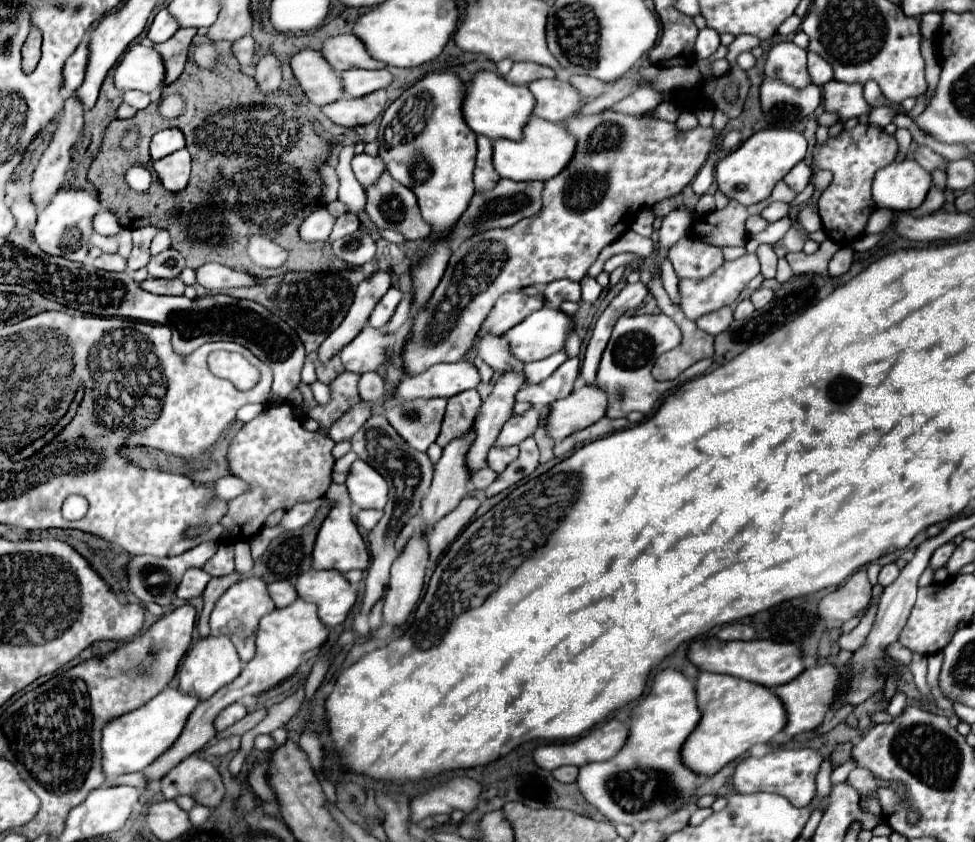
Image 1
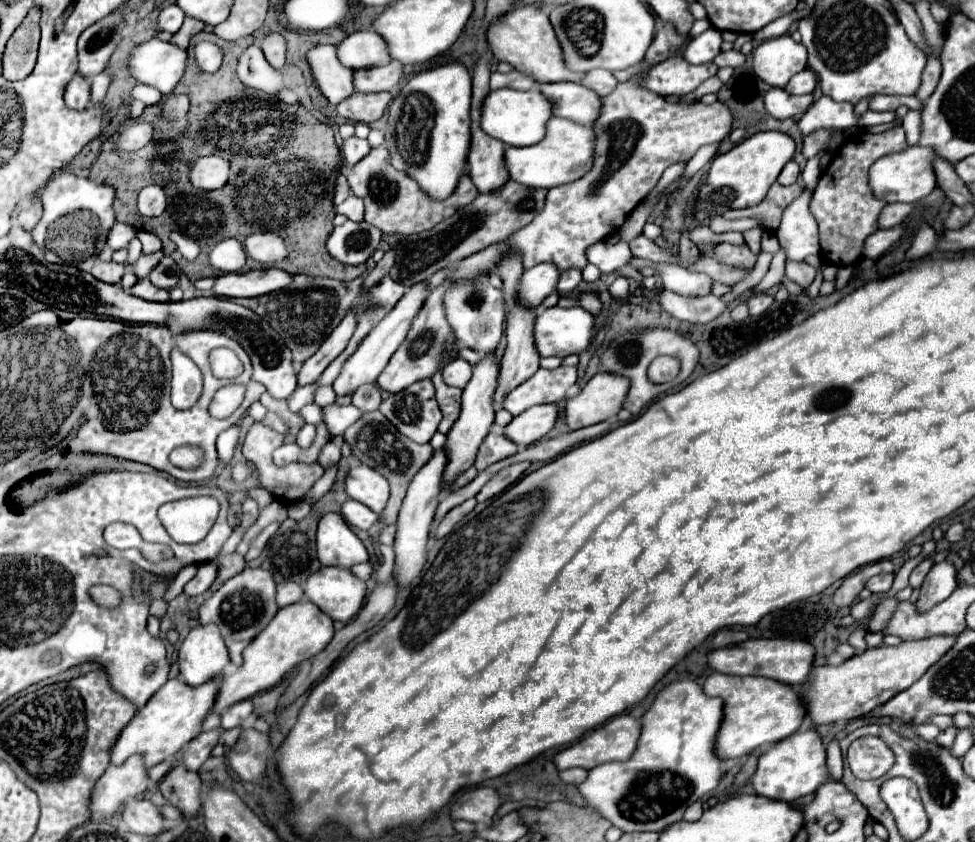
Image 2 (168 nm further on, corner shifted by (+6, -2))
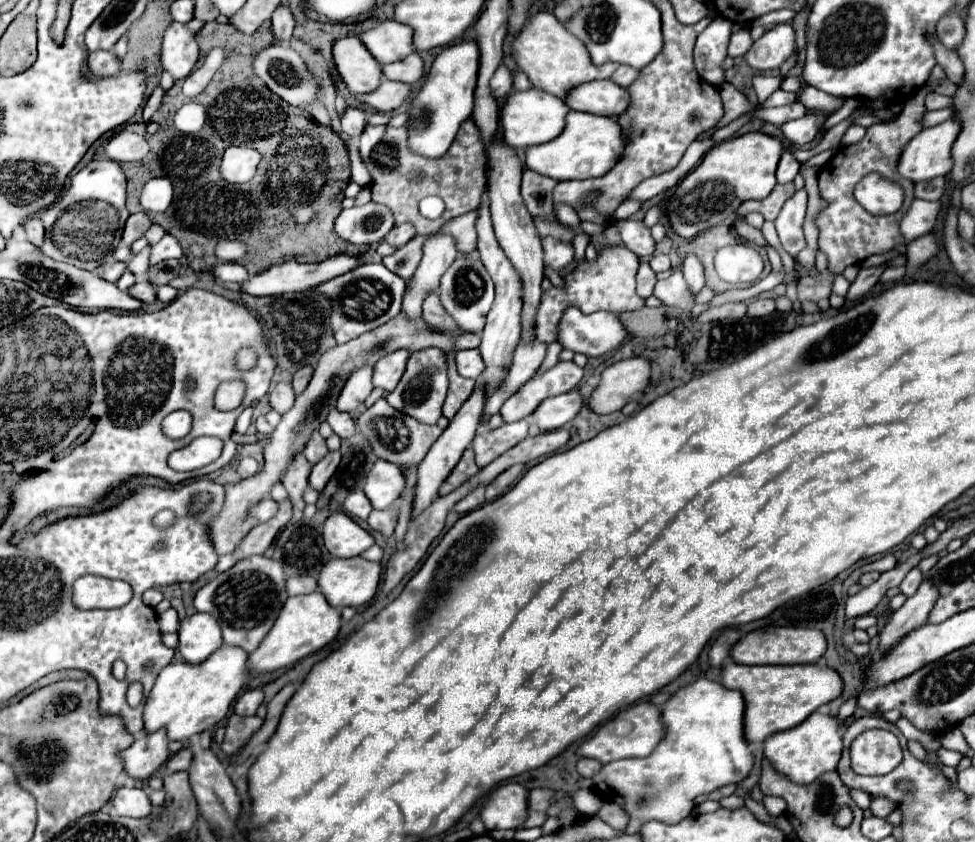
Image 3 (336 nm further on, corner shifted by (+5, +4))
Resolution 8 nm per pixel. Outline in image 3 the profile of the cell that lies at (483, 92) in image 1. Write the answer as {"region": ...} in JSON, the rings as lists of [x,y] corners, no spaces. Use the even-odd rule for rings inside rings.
{"region":[[[531,87],[527,91],[513,91],[501,105],[499,115],[501,115],[501,127],[503,127],[503,141],[515,149],[525,149],[531,145],[541,145],[547,143],[551,139],[555,139],[563,127],[565,127],[565,115],[567,115],[569,107],[565,105],[563,99]]]}

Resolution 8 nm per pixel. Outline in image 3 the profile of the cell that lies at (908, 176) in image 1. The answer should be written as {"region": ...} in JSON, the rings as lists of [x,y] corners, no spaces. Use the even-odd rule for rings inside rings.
{"region":[[[945,121],[917,133],[901,151],[897,173],[913,183],[931,181],[951,169],[951,147],[957,137],[957,121]]]}

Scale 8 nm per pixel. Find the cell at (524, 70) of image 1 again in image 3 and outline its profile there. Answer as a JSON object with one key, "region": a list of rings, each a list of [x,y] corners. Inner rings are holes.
{"region":[[[501,65],[493,75],[493,93],[497,93],[497,99],[503,99],[505,95],[511,93],[511,89],[513,89],[513,75],[505,65]]]}

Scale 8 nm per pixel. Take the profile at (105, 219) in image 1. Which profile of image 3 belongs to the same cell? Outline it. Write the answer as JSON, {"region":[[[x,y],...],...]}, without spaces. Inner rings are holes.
{"region":[[[135,213],[135,215],[131,215],[131,217],[127,219],[121,241],[123,241],[125,245],[131,245],[135,239],[143,237],[143,233],[145,233],[149,227],[151,227],[149,217],[147,217],[145,213]]]}

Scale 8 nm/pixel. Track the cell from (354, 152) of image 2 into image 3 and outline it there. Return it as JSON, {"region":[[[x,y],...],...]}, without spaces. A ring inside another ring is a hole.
{"region":[[[347,107],[345,113],[341,115],[341,127],[347,135],[359,137],[365,129],[365,111],[357,107]]]}

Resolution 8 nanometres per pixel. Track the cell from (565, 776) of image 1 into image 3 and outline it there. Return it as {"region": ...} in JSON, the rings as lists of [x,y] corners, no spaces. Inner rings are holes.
{"region":[[[579,759],[577,761],[577,773],[581,777],[593,777],[599,769],[601,769],[599,761],[593,761],[593,759]]]}

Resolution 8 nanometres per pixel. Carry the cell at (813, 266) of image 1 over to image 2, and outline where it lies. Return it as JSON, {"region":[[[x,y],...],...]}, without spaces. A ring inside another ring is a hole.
{"region":[[[788,261],[786,263],[786,277],[790,281],[802,285],[802,287],[808,287],[816,277],[816,269],[810,267],[808,263],[802,263],[802,261],[800,263],[798,261]]]}

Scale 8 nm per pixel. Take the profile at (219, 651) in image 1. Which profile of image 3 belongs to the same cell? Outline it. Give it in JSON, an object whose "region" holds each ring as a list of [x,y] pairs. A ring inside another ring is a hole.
{"region":[[[195,613],[181,621],[179,627],[179,651],[191,665],[199,665],[211,653],[223,645],[221,629],[209,613]]]}

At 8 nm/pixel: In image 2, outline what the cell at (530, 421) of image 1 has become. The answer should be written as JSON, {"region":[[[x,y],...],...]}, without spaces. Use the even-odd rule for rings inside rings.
{"region":[[[534,405],[526,409],[520,417],[514,417],[506,427],[504,435],[518,443],[520,447],[528,447],[540,441],[556,423],[558,407],[556,405]]]}

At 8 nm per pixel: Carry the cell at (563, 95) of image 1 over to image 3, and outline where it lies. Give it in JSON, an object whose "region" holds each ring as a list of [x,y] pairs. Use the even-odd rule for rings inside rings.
{"region":[[[603,79],[603,81],[589,81],[573,87],[565,95],[565,103],[569,105],[569,109],[575,111],[615,117],[617,113],[625,111],[629,97],[623,87],[613,85],[613,81],[609,79]]]}

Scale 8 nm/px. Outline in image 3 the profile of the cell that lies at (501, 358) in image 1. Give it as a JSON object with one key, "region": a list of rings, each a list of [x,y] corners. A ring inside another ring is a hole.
{"region":[[[457,257],[453,261],[453,265],[441,277],[439,295],[441,295],[441,303],[443,303],[445,311],[455,319],[457,327],[463,333],[479,335],[483,331],[485,317],[487,317],[487,313],[493,305],[493,299],[495,299],[495,287],[493,287],[493,281],[491,281],[491,277],[481,261]]]}

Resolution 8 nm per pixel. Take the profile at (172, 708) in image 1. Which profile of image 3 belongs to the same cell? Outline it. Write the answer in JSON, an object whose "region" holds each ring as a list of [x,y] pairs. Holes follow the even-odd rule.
{"region":[[[223,645],[201,665],[171,663],[167,665],[149,693],[143,711],[143,731],[155,733],[159,729],[167,731],[169,741],[187,741],[193,735],[217,725],[229,711],[231,701],[241,691],[247,677],[247,653],[239,647]]]}

